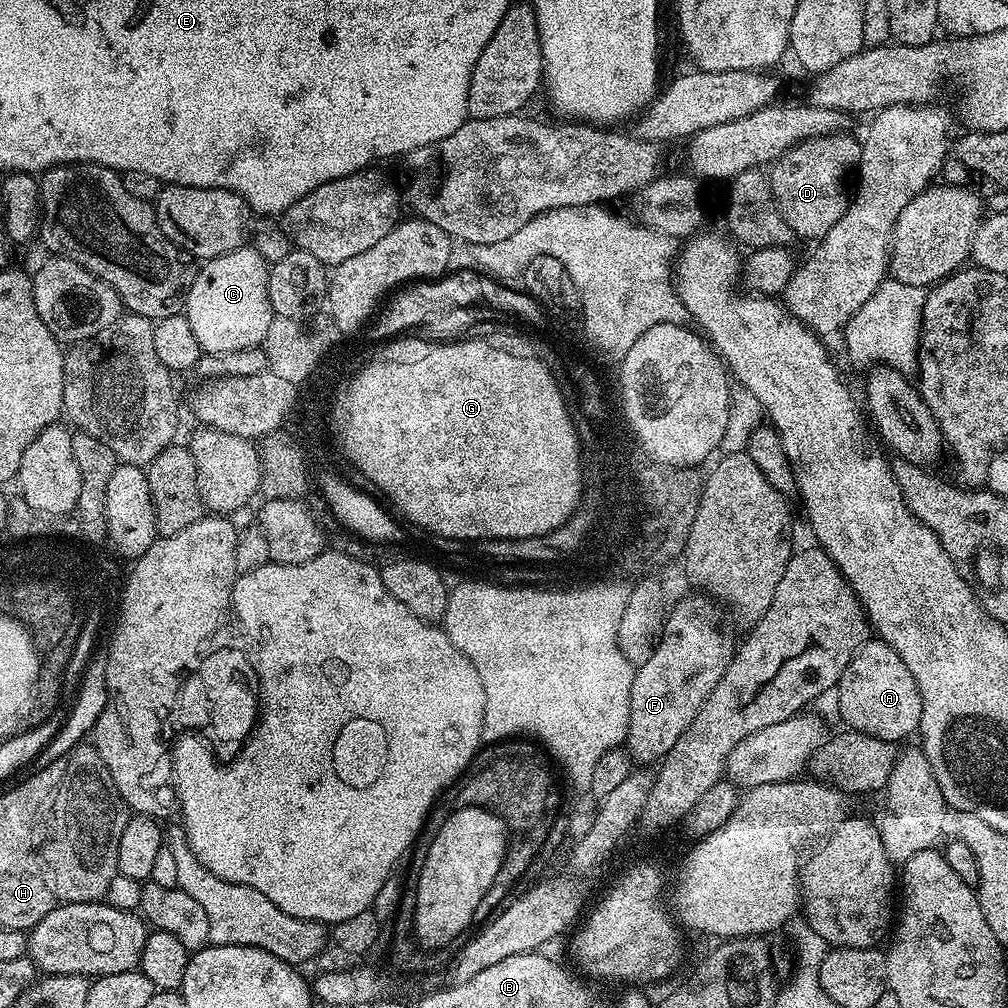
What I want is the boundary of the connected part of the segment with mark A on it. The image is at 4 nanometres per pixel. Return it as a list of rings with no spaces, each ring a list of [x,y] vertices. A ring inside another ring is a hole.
[[[869,638],[850,658],[838,685],[840,716],[853,732],[900,742],[920,727],[922,694],[899,654],[879,638]]]

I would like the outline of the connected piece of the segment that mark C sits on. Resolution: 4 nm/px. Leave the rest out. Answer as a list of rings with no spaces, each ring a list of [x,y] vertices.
[[[252,246],[205,260],[192,277],[186,297],[186,315],[198,338],[201,349],[208,354],[237,352],[259,348],[273,318],[268,297],[268,270],[270,264]]]

